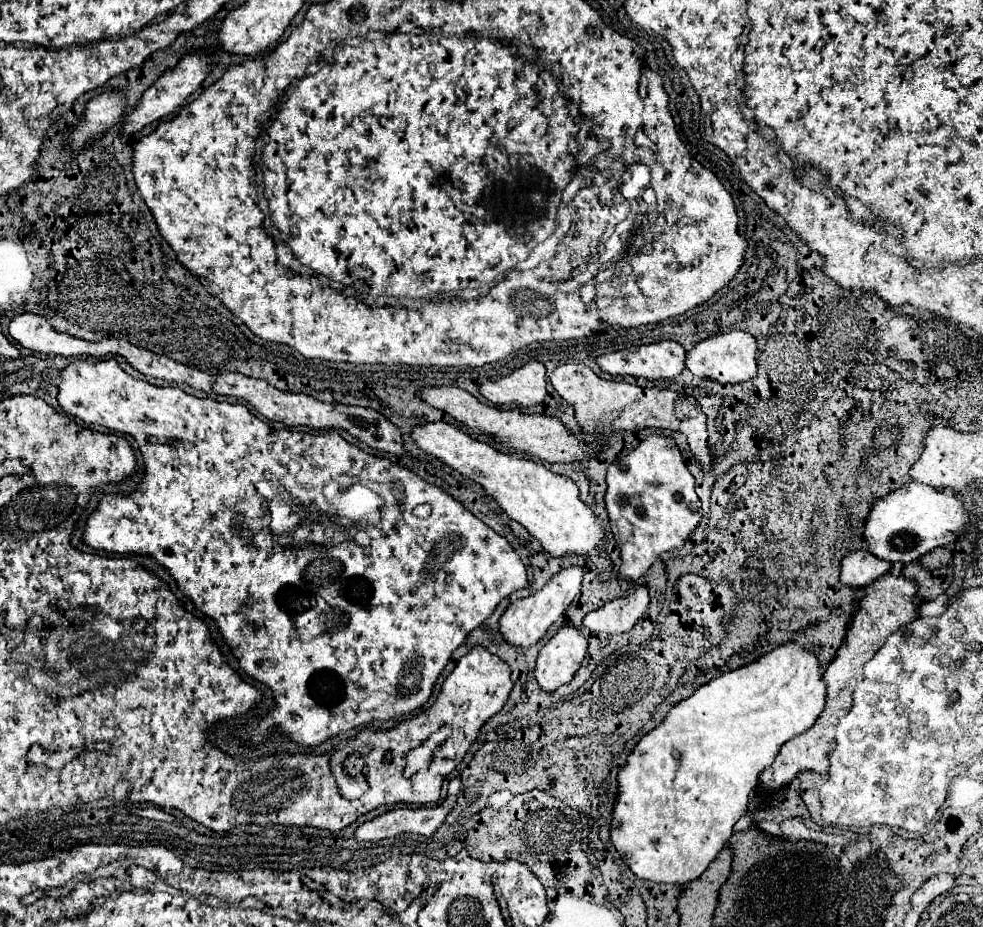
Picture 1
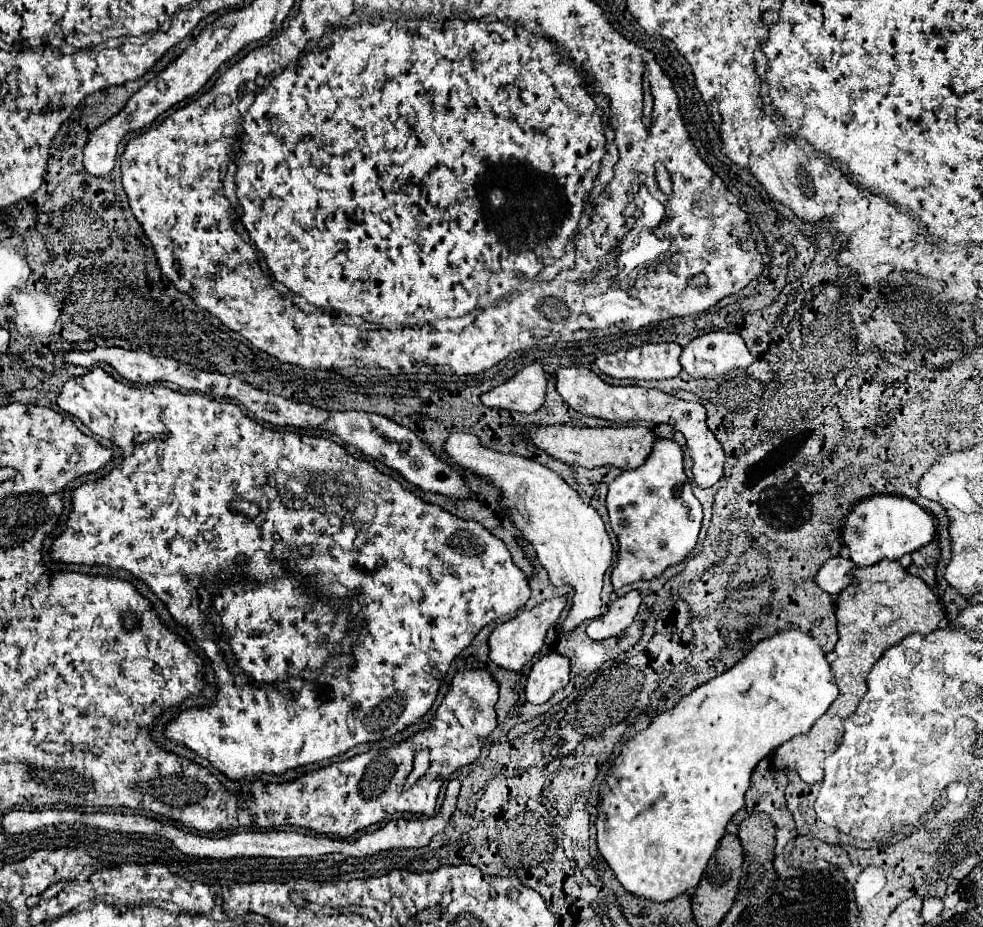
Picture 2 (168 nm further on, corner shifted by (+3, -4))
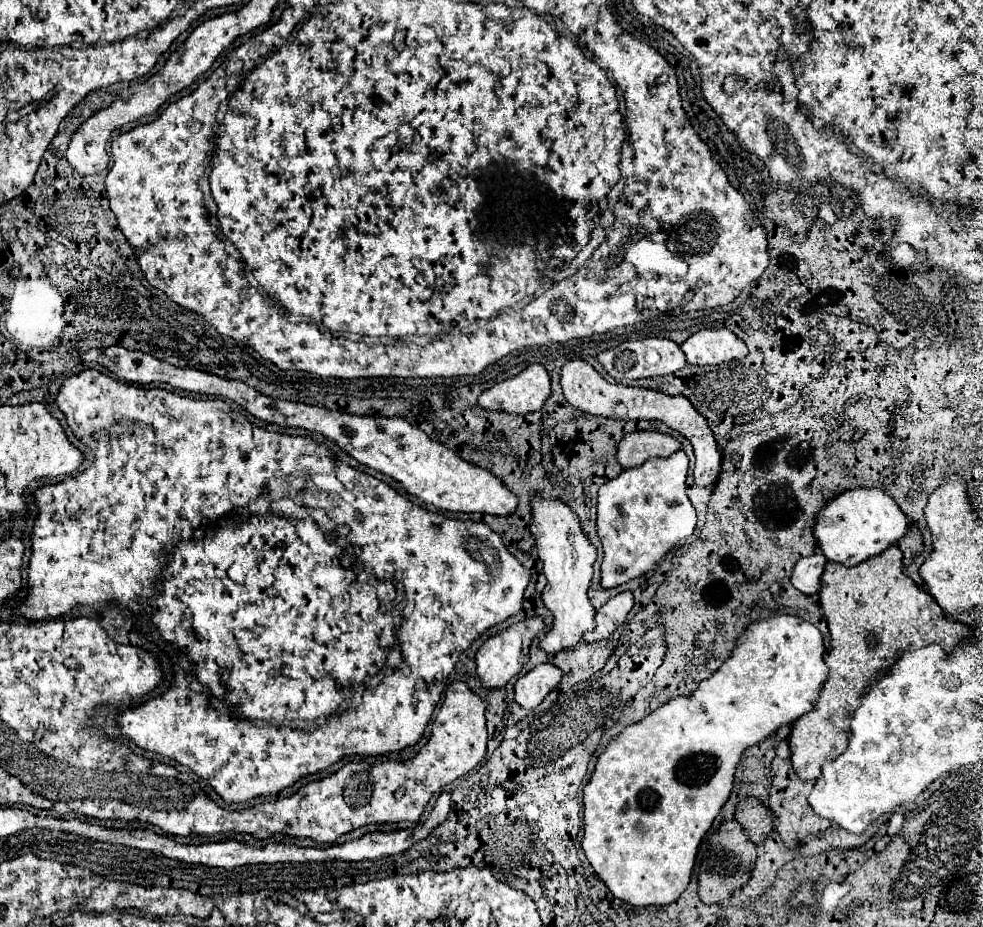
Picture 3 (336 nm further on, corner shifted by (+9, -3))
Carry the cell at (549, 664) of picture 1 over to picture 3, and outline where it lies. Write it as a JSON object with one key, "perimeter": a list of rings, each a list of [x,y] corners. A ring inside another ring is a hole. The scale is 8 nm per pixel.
{"perimeter":[[[546,663],[538,665],[526,675],[522,675],[514,685],[514,699],[524,709],[534,709],[542,703],[542,699],[558,687],[562,679],[562,671],[558,667]]]}

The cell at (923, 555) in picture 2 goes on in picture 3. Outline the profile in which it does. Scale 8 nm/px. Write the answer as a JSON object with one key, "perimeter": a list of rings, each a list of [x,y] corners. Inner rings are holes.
{"perimeter":[[[912,525],[908,529],[908,533],[898,541],[898,547],[900,547],[900,551],[904,553],[906,559],[914,559],[924,549],[924,545],[922,545],[922,533]]]}

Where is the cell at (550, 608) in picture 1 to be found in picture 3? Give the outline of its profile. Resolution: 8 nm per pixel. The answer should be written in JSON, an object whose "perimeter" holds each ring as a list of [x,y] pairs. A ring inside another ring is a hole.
{"perimeter":[[[540,617],[524,619],[508,627],[506,631],[490,637],[482,643],[482,647],[476,653],[476,675],[480,679],[480,685],[486,689],[502,689],[520,669],[524,663],[528,663],[528,647],[538,631],[542,631],[544,621]]]}

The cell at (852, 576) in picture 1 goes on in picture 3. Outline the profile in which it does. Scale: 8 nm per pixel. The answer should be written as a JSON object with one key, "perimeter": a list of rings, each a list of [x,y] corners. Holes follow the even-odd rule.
{"perimeter":[[[814,553],[810,557],[800,559],[792,569],[792,585],[804,595],[816,595],[820,591],[820,575],[824,571],[826,557],[822,553]]]}

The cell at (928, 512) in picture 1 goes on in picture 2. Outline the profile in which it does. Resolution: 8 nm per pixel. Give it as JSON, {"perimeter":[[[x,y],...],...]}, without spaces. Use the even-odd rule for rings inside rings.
{"perimeter":[[[894,494],[862,500],[844,522],[844,546],[850,552],[848,556],[860,568],[878,564],[882,558],[900,560],[904,554],[912,554],[932,540],[936,540],[936,522],[932,512],[908,498]]]}

